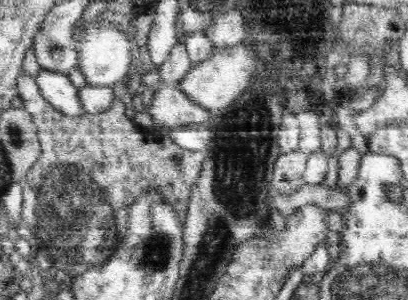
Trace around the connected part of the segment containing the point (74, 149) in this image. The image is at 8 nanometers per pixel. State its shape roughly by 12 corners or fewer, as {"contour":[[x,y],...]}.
{"contour":[[16,88],[41,155],[22,224],[52,271],[115,255],[157,190],[186,220],[207,152],[149,139],[117,99],[55,110]]}

